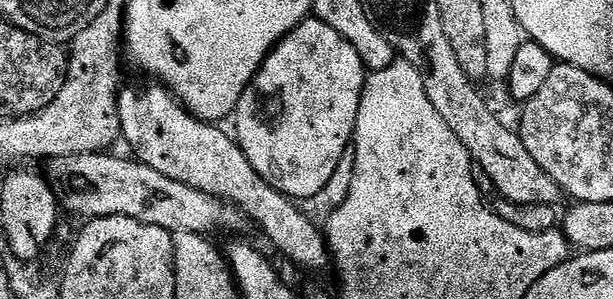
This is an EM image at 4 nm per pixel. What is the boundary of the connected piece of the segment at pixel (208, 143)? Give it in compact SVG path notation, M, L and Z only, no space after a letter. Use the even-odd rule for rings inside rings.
M152 83L149 89L124 89L118 93L120 106L120 135L123 144L132 148L131 156L141 161L146 167L154 167L158 175L166 175L166 179L174 179L174 183L182 183L186 187L194 187L194 191L202 191L206 195L221 197L225 203L236 206L249 222L260 225L262 232L268 236L268 241L284 257L289 257L296 265L304 269L329 268L330 254L326 244L325 234L321 226L315 225L303 214L299 204L291 197L285 197L266 183L254 171L250 159L240 150L239 145L231 136L228 137L220 130L221 126L216 123L201 121L188 112L183 105L177 101L174 94L169 93L163 85Z

